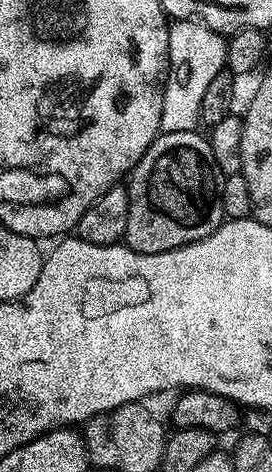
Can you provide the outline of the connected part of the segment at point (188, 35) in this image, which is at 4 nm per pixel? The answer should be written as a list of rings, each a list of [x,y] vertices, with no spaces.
[[[175,20],[170,23],[167,49],[169,77],[165,82],[163,112],[159,125],[162,133],[185,132],[200,125],[205,92],[213,78],[227,65],[227,44],[228,39],[220,31],[211,30],[201,22]]]

